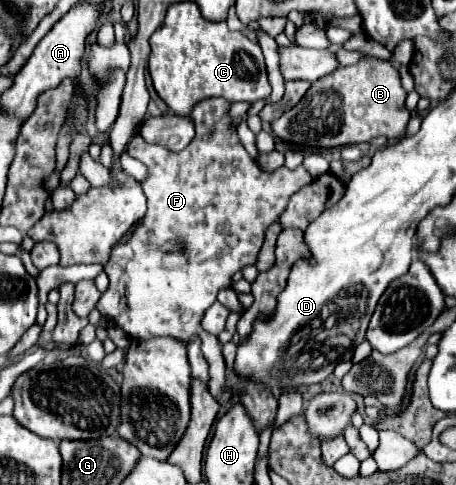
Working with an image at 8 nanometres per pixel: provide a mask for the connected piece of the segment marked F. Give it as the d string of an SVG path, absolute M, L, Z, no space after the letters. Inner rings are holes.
M207 98L205 102L199 102L193 108L193 114L189 114L193 118L197 134L193 142L189 142L189 146L185 146L185 150L181 152L147 144L139 136L131 140L127 154L147 166L147 176L141 180L141 188L147 198L147 212L141 224L133 228L131 238L111 250L111 260L105 264L109 288L97 302L97 310L101 312L101 316L111 320L135 340L169 336L187 344L193 336L199 336L201 352L209 364L209 392L219 404L231 398L231 390L225 386L223 380L225 366L219 340L211 334L205 334L205 330L201 328L203 314L207 306L217 300L219 290L231 288L235 272L243 270L245 266L257 264L257 254L263 246L265 230L285 210L289 196L313 180L305 166L299 166L295 170L289 170L285 166L273 172L261 170L241 146L233 120L229 116L229 108L229 102L225 102L223 98ZM169 252L185 254L187 264L181 268L165 268L161 260Z

